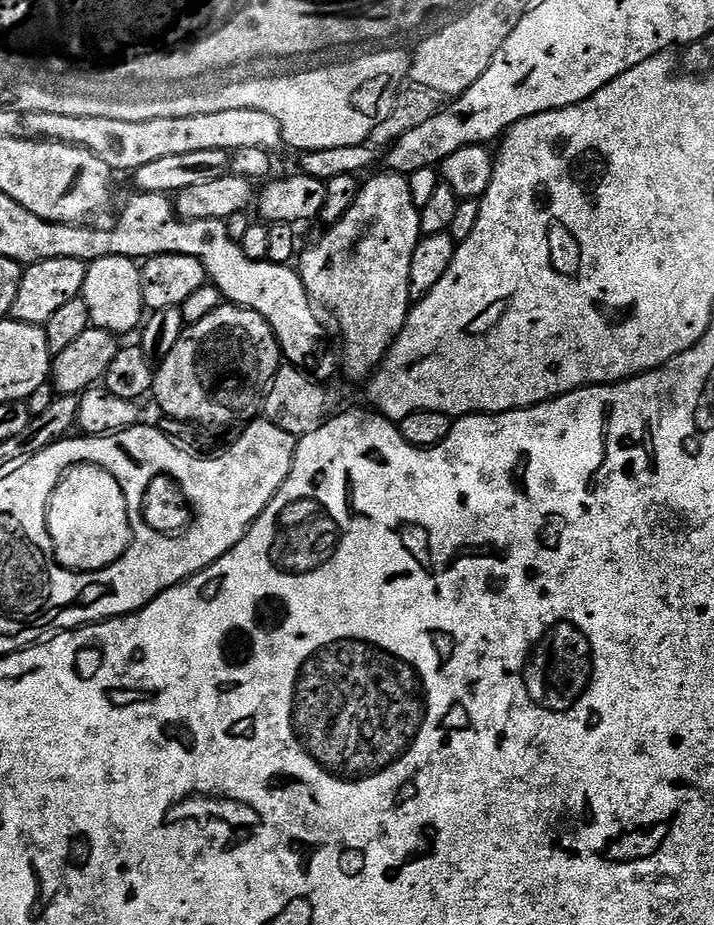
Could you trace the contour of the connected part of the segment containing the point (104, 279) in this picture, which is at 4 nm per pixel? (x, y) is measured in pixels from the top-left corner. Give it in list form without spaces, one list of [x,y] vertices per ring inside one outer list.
[[[107,256],[88,264],[82,299],[86,302],[86,310],[90,310],[93,328],[123,334],[135,333],[141,327],[146,316],[141,271],[141,265],[128,256]]]

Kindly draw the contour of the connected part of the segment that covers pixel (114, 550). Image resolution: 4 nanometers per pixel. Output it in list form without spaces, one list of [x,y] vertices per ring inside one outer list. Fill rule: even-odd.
[[[77,464],[58,482],[48,503],[48,533],[56,561],[71,572],[97,572],[126,554],[132,544],[132,523],[126,494],[105,468]]]

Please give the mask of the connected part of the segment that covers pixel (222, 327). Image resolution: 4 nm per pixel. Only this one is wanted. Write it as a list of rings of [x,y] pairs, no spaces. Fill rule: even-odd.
[[[224,302],[218,310],[214,310],[214,314],[202,318],[202,322],[187,325],[182,338],[178,338],[178,346],[174,346],[174,350],[170,350],[170,354],[159,361],[155,369],[154,397],[157,406],[169,420],[197,426],[228,424],[231,420],[248,422],[261,415],[265,393],[281,365],[280,343],[270,322],[266,322],[266,318],[254,310]]]

